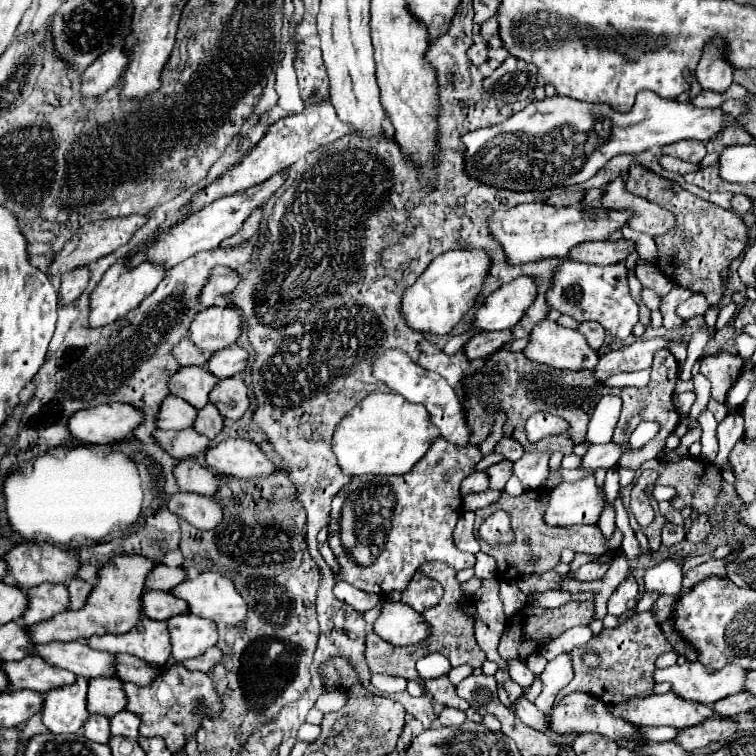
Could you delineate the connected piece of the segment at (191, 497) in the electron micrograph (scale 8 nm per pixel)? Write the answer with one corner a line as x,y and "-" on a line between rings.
196,493
172,495
168,499
168,509
202,531
214,529
224,519
224,509
216,499
202,497

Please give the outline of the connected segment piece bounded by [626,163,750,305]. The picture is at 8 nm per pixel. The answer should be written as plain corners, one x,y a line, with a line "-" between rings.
636,163
630,167
626,189
676,215
676,227
670,233
656,237
658,267
674,283
678,281
680,287
686,287
692,293
702,293
710,305
716,305
722,299
722,271
730,267
750,241
742,217
684,191
678,183
658,177

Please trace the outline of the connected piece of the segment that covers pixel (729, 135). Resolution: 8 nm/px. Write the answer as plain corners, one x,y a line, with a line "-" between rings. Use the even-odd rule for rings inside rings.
742,127
722,131
722,133
716,137
716,141
718,141
722,147
732,147
732,145
750,145
750,143
754,143
752,135
750,135
750,133
744,133

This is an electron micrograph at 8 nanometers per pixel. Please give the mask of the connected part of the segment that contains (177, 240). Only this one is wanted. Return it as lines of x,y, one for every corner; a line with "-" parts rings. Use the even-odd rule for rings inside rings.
282,169
280,173
272,175
270,179
266,179
264,183
244,191
244,193
234,193
230,197
222,197
210,205
206,205
204,209
200,209
198,213
194,213
192,217
188,217
184,223
176,225
170,233
162,235
160,241
156,241
154,245
150,247
144,247
140,251
140,255
136,259
132,259
132,263
140,263
140,261
152,261
152,263
166,263
168,267
174,267
178,265
180,261
188,259
190,255
198,253
198,251
206,251
206,249
216,249
224,239
232,237
234,233
240,231
242,223
250,217
250,213
254,209
258,209
262,203
266,203
282,185
284,181
288,179
288,169

